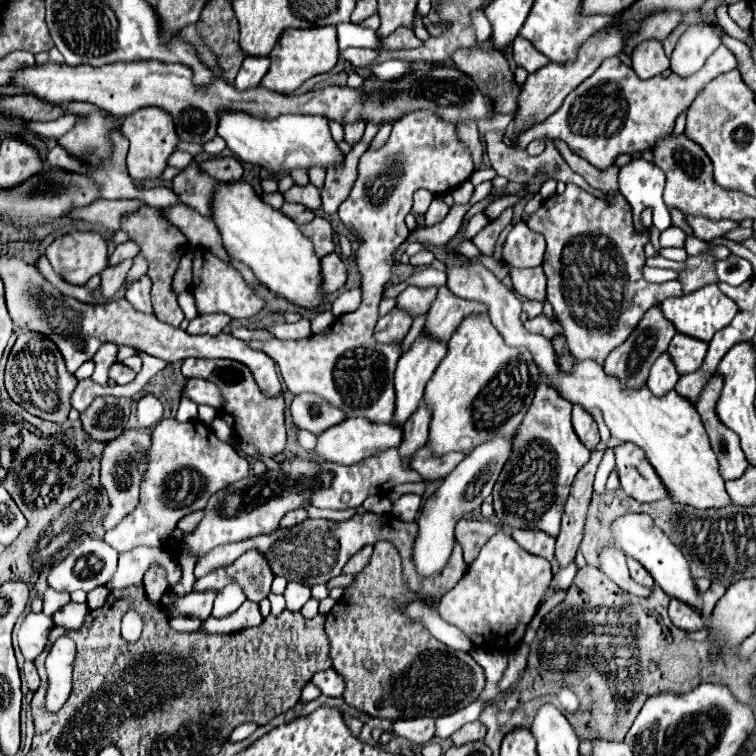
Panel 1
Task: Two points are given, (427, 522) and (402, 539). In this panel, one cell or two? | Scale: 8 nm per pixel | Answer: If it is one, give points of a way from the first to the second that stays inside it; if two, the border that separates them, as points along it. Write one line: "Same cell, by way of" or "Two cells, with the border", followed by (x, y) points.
Two cells, with the border (415, 522), (417, 523), (417, 535), (413, 544), (412, 561), (413, 568), (415, 568), (416, 573), (419, 575)

